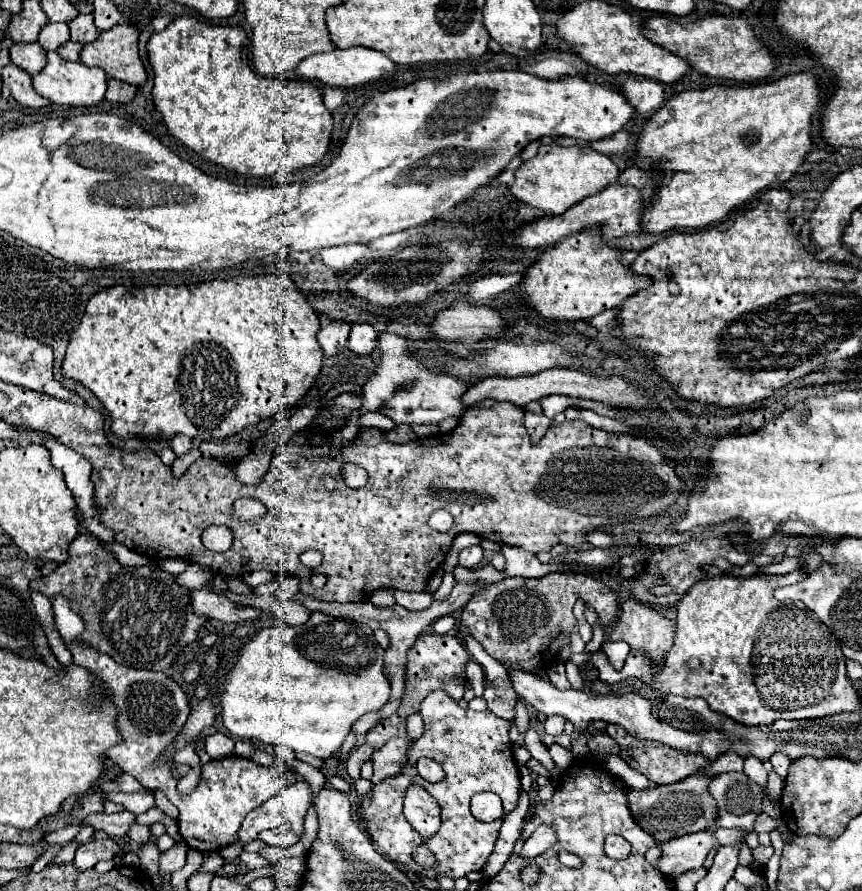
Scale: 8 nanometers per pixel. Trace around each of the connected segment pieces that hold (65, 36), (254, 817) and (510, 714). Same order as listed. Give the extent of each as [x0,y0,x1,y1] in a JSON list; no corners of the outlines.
[[37,24,69,50],[239,780,313,842],[459,624,519,722]]

